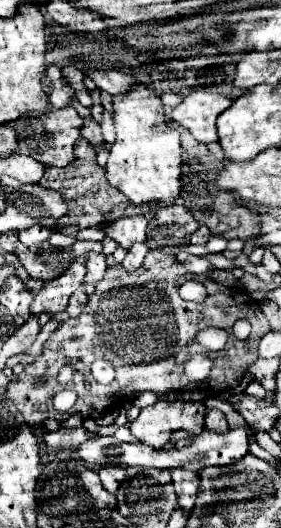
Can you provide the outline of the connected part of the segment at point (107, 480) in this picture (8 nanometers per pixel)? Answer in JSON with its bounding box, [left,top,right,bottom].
[98,466,126,492]

